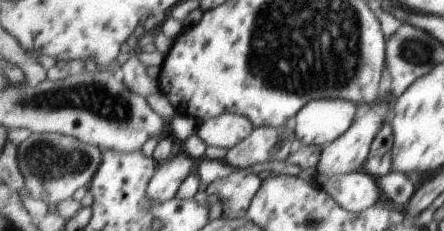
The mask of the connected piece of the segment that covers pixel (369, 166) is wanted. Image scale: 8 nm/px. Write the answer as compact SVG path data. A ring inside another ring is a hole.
M390 124L380 130L372 143L372 148L365 163L365 171L373 177L383 177L394 171L394 129Z

